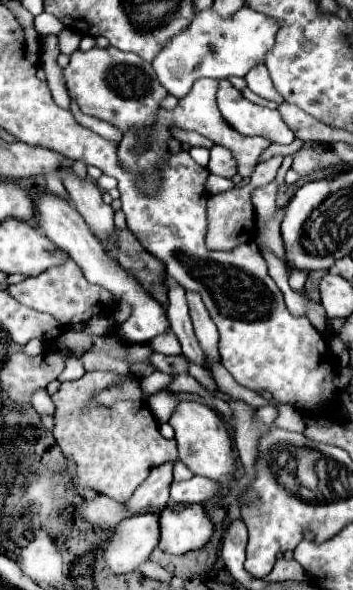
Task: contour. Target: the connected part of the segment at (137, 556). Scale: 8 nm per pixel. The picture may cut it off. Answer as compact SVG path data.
M134 515L108 533L102 553L114 573L132 573L148 561L158 543L158 515Z

